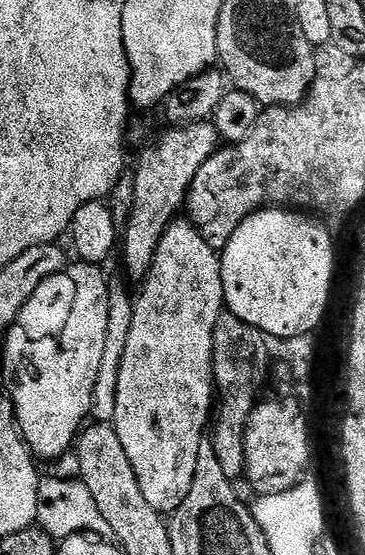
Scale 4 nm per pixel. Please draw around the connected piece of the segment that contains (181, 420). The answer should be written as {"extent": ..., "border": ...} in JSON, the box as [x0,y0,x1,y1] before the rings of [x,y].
{"extent":[113,218,225,514],"border":[[[176,218],[157,246],[155,260],[143,286],[143,293],[134,301],[135,318],[125,343],[127,357],[123,360],[119,386],[115,390],[113,427],[136,472],[145,501],[160,514],[170,514],[181,506],[193,486],[197,454],[205,443],[203,431],[211,416],[215,391],[215,327],[219,324],[219,315],[225,312],[220,253],[205,242],[190,219]]]}

